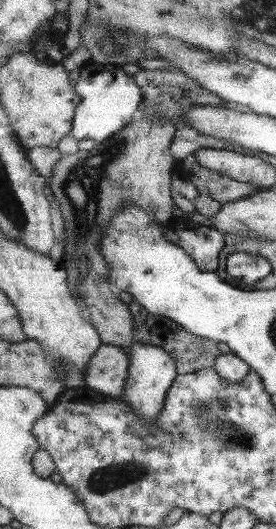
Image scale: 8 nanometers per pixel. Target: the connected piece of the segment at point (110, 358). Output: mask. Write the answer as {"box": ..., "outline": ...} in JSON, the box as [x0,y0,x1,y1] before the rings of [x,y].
{"box":[86,344,130,396],"outline":[[[103,344],[90,359],[86,385],[104,395],[122,396],[129,384],[130,363],[125,348]]]}

